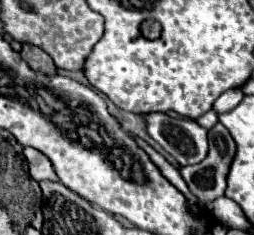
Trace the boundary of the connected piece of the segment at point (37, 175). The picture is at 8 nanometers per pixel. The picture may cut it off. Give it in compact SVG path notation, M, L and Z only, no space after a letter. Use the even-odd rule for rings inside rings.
M24 147L24 157L28 161L28 171L30 171L32 179L36 179L36 181L44 181L44 179L54 181L54 179L58 179L58 175L54 173L54 169L50 165L50 159L44 153L40 153L38 149Z

